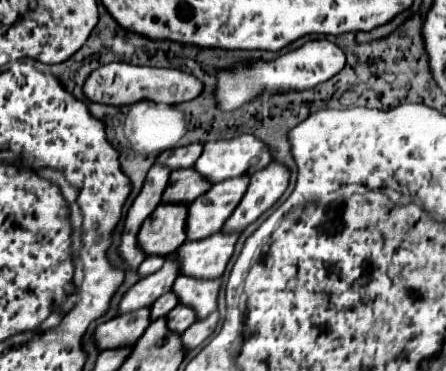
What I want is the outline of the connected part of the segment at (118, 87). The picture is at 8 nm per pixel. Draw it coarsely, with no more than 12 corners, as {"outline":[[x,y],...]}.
{"outline":[[106,64],[90,74],[92,102],[180,104],[204,84],[186,72]]}

